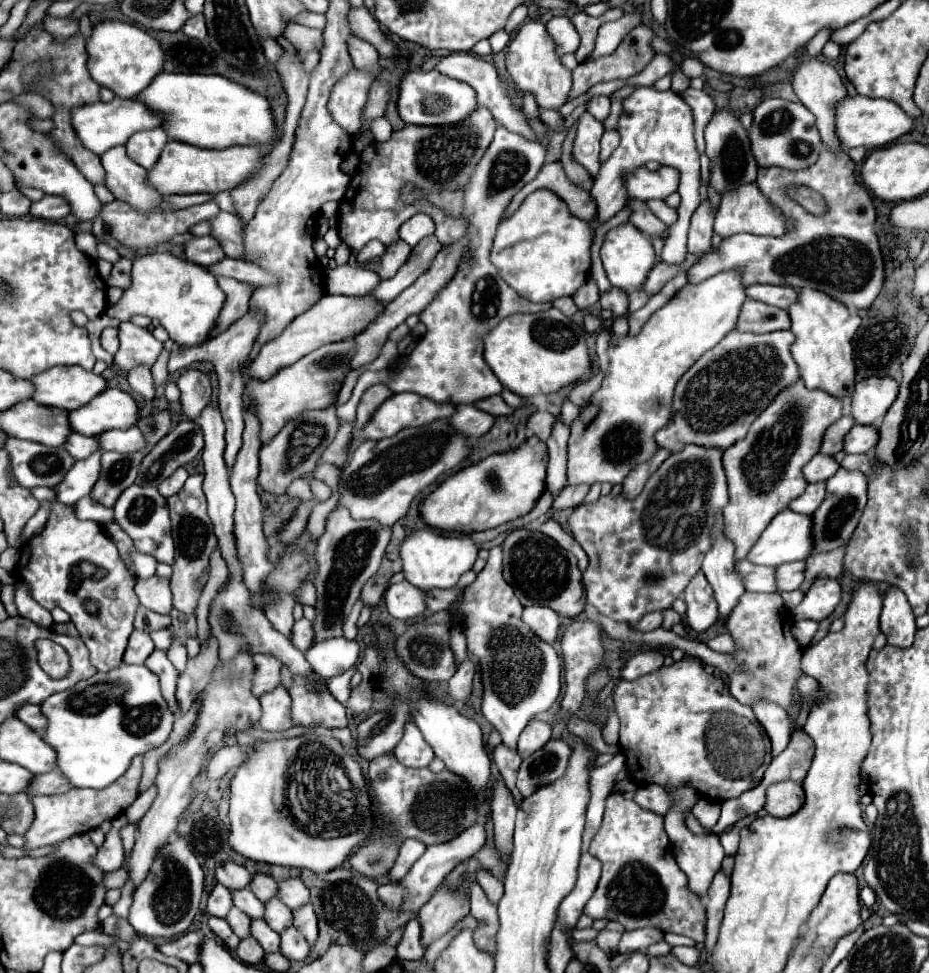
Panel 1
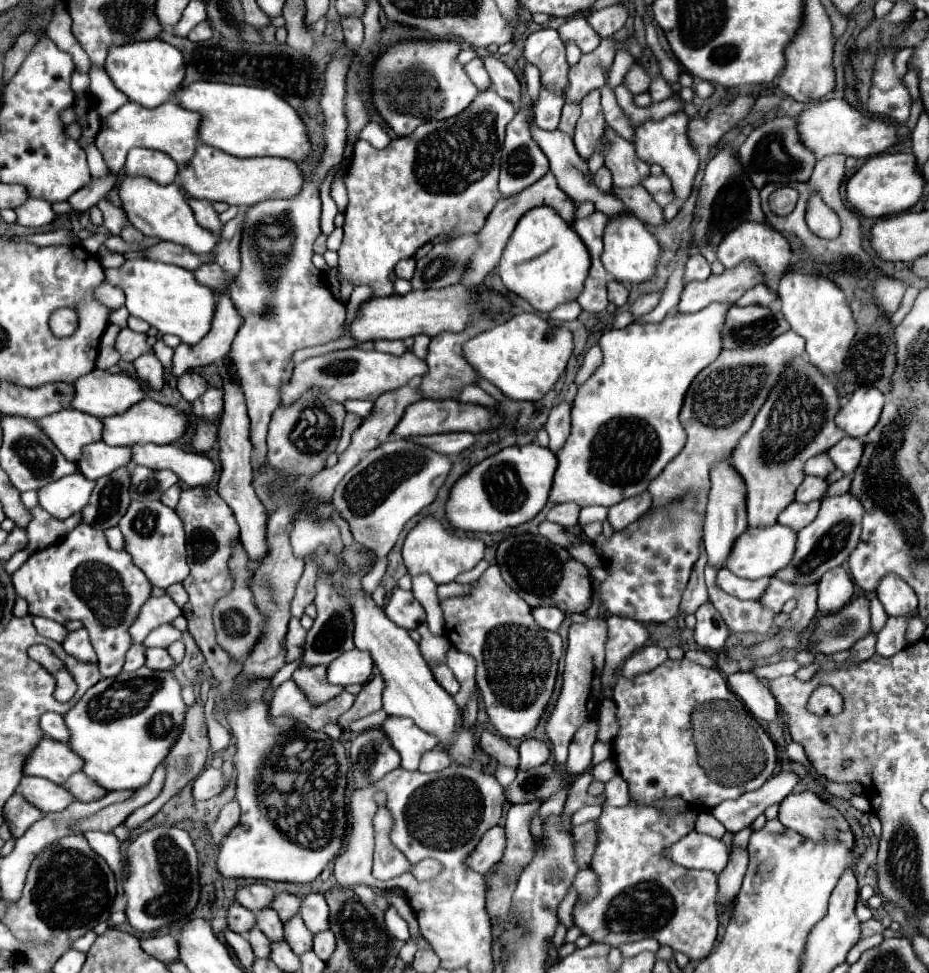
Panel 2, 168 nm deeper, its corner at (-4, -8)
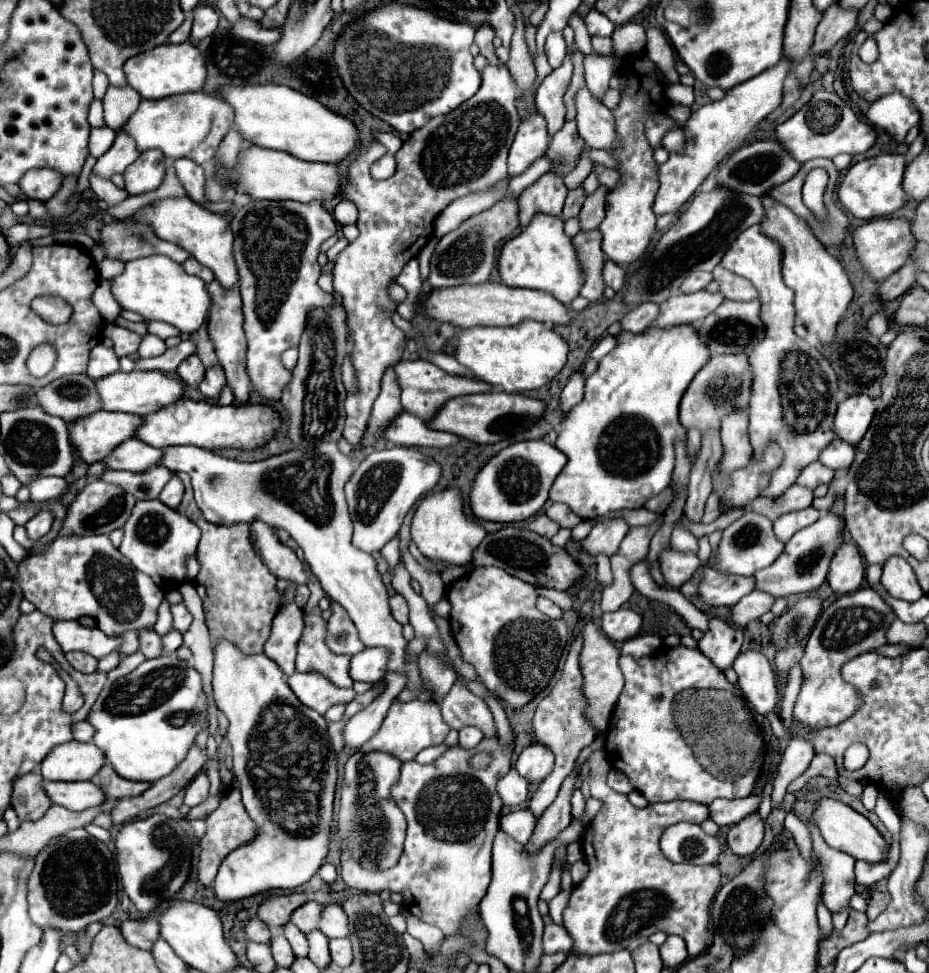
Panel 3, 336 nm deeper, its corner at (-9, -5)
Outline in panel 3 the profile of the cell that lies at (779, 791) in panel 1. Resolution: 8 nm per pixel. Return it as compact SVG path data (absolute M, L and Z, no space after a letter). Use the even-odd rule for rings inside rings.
M822 798L820 804L816 806L814 814L812 814L812 820L818 824L822 838L826 840L828 846L842 850L856 860L866 860L866 862L872 862L872 864L886 860L890 846L884 840L884 836L874 828L874 824L866 816L858 814L848 804L842 804L842 802L832 800L832 798Z

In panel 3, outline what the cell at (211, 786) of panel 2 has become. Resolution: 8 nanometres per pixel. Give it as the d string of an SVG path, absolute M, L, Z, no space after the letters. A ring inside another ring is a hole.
M200 772L186 788L186 794L184 794L184 804L186 806L198 806L200 802L204 802L208 798L208 788L210 788L210 782L208 782L208 776L204 772Z

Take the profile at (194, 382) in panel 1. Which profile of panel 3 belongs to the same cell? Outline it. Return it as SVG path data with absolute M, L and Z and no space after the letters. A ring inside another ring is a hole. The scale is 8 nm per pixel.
M194 354L194 356L188 356L176 370L176 374L180 376L180 380L186 384L186 386L192 386L196 388L200 384L200 380L204 378L204 364L200 362L200 358Z

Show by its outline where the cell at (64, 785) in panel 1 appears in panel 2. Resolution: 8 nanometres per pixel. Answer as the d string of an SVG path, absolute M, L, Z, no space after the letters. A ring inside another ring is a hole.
M73 773L65 783L63 783L65 791L69 791L75 799L79 801L95 801L101 799L105 795L105 789L101 789L99 785L95 785L91 779L87 779L85 773Z

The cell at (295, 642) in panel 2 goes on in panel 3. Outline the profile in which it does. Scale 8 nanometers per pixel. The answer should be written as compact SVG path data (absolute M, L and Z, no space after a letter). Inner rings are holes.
M294 602L284 604L276 614L272 622L272 632L264 644L264 654L274 660L286 676L294 674L296 642L302 634L302 628L302 610Z

